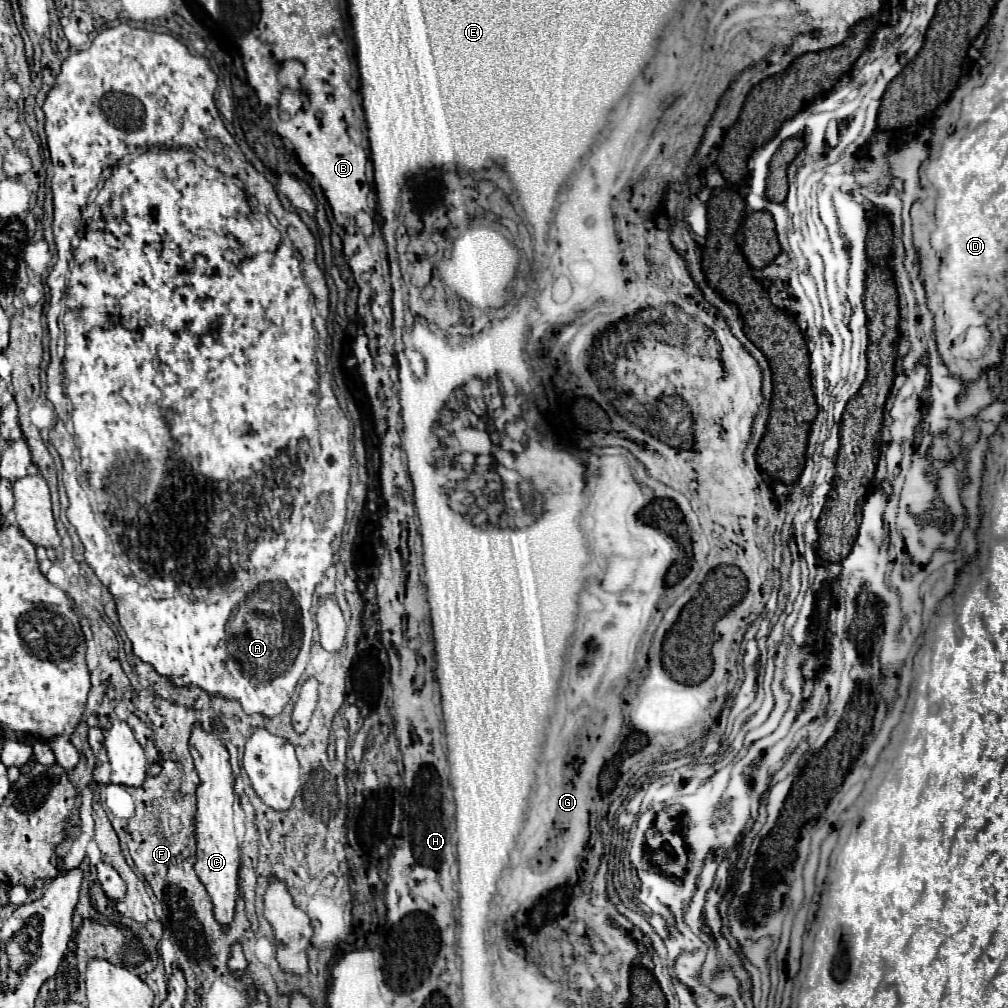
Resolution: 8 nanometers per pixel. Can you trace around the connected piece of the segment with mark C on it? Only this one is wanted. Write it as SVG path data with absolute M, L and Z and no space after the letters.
M216 719L210 729L204 729L200 723L194 725L190 735L190 753L194 757L194 765L200 777L198 795L198 811L196 811L196 875L206 887L214 903L214 915L218 923L228 925L234 917L236 905L236 881L238 881L238 865L240 865L240 847L234 831L234 811L232 803L234 795L234 775L230 769L230 753L226 743L222 741L222 733L226 727L220 719Z

